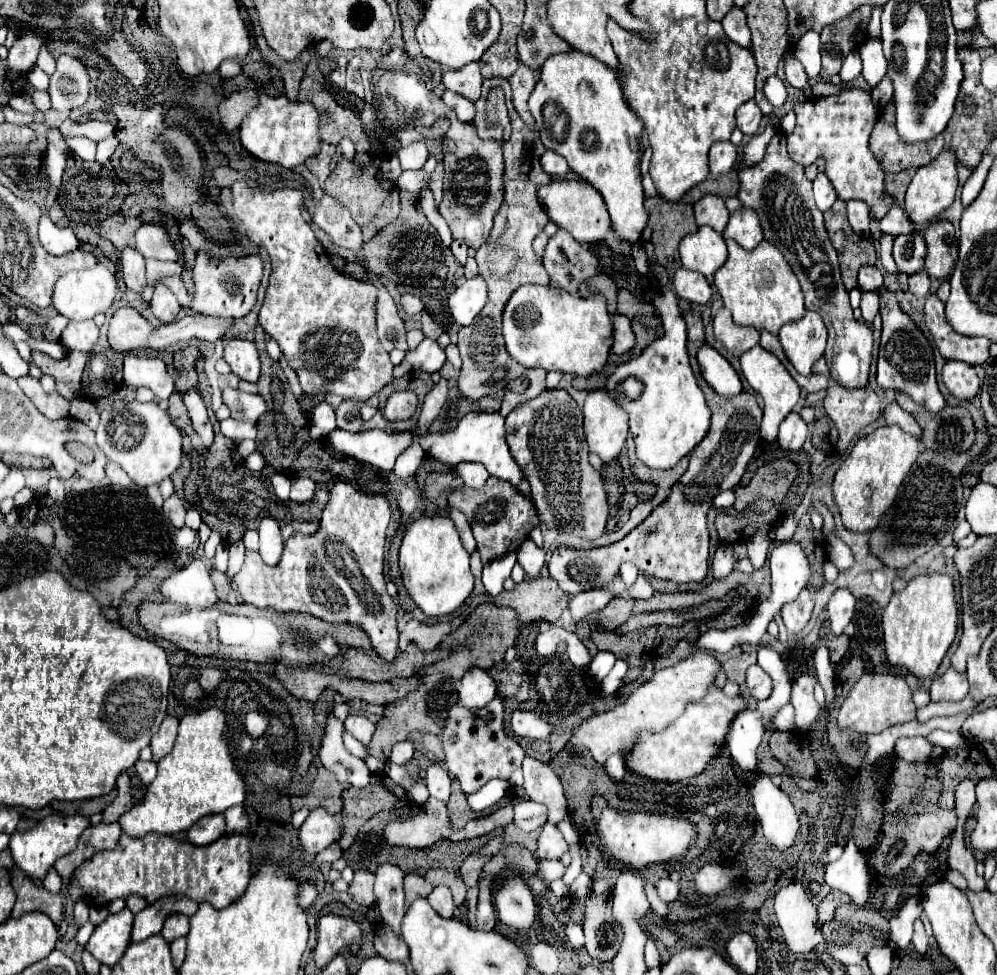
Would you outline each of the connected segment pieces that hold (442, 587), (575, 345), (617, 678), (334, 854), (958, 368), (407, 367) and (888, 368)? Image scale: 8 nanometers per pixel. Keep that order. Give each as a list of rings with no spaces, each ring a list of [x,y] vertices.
[[[419,517],[407,525],[399,549],[399,569],[407,593],[429,617],[453,613],[473,591],[469,553],[449,517]]]
[[[523,285],[511,295],[511,299],[505,305],[503,337],[511,357],[515,357],[515,361],[519,361],[525,367],[541,367],[545,371],[561,371],[577,377],[589,377],[591,373],[601,373],[607,363],[613,345],[613,319],[607,313],[603,295],[579,297],[557,287]]]
[[[617,659],[615,665],[613,665],[613,669],[609,671],[609,675],[601,681],[601,689],[603,689],[603,693],[613,695],[613,693],[623,685],[623,677],[625,677],[627,669],[629,669],[627,663],[621,661],[621,659]]]
[[[333,843],[327,849],[317,854],[312,862],[314,868],[319,868],[323,863],[332,863],[343,855],[343,850],[339,847],[338,843]]]
[[[947,361],[945,367],[943,367],[941,377],[943,377],[945,387],[957,399],[971,401],[977,395],[979,387],[981,387],[975,369],[971,365],[965,365],[963,361]]]
[[[423,339],[415,351],[407,351],[403,365],[395,367],[395,377],[403,377],[409,371],[435,373],[445,365],[445,351],[433,339]]]
[[[881,291],[879,301],[881,301],[879,313],[883,317],[883,333],[881,333],[881,349],[879,349],[879,365],[877,365],[879,387],[907,393],[915,403],[923,405],[931,413],[939,413],[945,407],[945,399],[937,387],[933,349],[927,337],[915,325],[915,321],[899,307],[895,293]]]

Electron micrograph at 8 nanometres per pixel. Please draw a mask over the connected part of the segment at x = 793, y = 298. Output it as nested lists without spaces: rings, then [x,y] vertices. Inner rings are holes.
[[[727,239],[725,243],[729,257],[725,265],[713,275],[713,283],[721,291],[723,305],[731,311],[737,325],[753,325],[757,331],[767,329],[769,333],[777,333],[783,323],[803,317],[805,305],[801,285],[775,245],[761,241],[753,251],[743,251],[733,239]]]

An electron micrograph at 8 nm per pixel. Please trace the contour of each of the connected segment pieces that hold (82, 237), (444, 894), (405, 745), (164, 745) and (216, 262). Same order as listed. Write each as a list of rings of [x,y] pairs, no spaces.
[[[69,223],[69,227],[73,229],[77,239],[81,243],[89,243],[96,245],[97,239],[100,239],[97,227],[91,227],[89,225],[77,225],[77,223]]]
[[[435,887],[431,891],[431,895],[427,897],[427,901],[433,905],[433,909],[445,917],[445,919],[451,919],[453,917],[453,911],[455,911],[455,905],[453,905],[453,897],[451,897],[451,891],[445,889],[445,887]]]
[[[403,741],[403,743],[397,743],[397,745],[393,747],[389,761],[391,761],[391,763],[397,763],[397,765],[407,765],[407,763],[411,761],[413,753],[415,753],[413,743],[411,743],[411,741]]]
[[[167,715],[159,727],[159,731],[151,739],[151,751],[153,751],[153,761],[159,761],[163,755],[167,755],[173,749],[175,737],[177,737],[177,727],[179,719],[173,715]]]
[[[199,251],[193,267],[195,275],[195,292],[190,295],[180,276],[161,277],[159,283],[167,285],[177,297],[183,308],[194,313],[213,317],[245,317],[257,303],[257,289],[263,277],[263,261],[261,255],[245,255],[245,257],[223,257],[213,259],[207,253]]]

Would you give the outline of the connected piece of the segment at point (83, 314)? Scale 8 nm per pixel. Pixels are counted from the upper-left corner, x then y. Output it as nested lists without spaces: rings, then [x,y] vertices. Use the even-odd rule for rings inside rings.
[[[97,263],[93,269],[83,269],[83,271],[71,271],[65,273],[57,279],[53,287],[53,307],[59,315],[71,319],[71,321],[83,321],[83,319],[93,319],[97,313],[107,311],[117,295],[117,281],[115,275]]]

